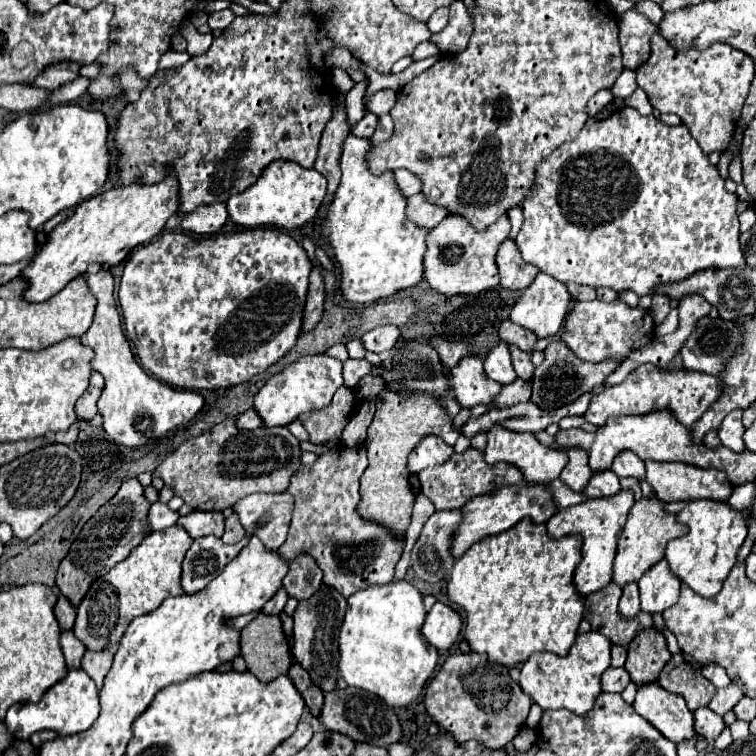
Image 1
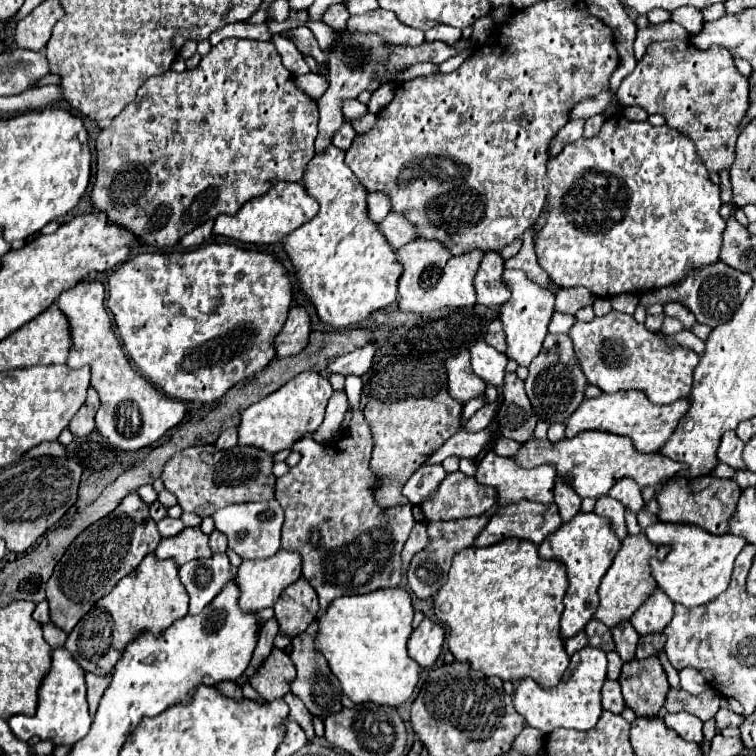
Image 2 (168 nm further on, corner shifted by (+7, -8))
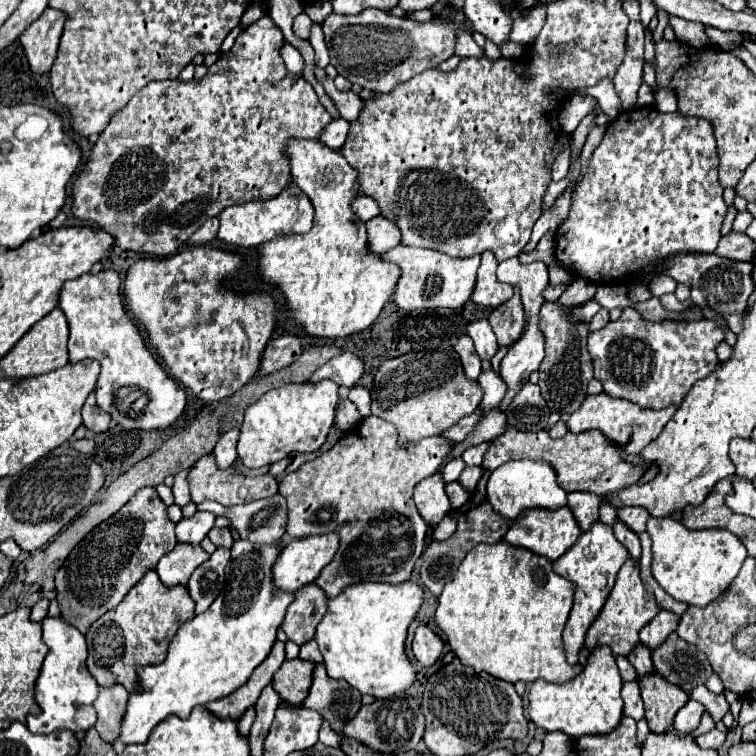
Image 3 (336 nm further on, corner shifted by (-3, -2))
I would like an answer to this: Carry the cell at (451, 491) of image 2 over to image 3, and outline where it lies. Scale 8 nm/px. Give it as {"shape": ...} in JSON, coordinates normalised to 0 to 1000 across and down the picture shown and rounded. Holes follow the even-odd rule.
{"shape":[[[604,636],[589,642],[589,652],[591,652],[599,673],[607,673],[607,671],[612,671],[612,668],[620,663],[620,652],[618,652]]]}

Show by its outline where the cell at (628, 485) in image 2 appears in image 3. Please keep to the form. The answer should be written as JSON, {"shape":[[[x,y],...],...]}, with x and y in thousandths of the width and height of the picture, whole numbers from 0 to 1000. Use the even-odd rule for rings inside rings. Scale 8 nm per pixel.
{"shape":[[[835,671],[835,673],[819,673],[816,684],[824,694],[829,694],[835,702],[840,705],[851,705],[853,702],[853,692],[858,687],[856,673],[851,671]]]}

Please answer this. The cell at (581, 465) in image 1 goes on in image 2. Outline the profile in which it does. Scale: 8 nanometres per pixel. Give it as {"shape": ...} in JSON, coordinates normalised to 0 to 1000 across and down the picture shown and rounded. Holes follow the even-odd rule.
{"shape":[[[737,631],[737,636],[734,636],[734,665],[739,671],[742,687],[753,689],[753,687],[758,687],[758,681],[766,679],[769,657],[761,652],[761,647],[747,634]]]}

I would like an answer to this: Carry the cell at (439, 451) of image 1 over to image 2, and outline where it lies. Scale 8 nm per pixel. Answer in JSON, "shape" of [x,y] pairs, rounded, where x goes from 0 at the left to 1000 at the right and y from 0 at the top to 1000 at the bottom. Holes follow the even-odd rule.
{"shape":[[[575,612],[575,615],[557,615],[541,631],[541,636],[533,642],[533,655],[546,668],[554,668],[560,660],[565,660],[575,649],[575,644],[581,644],[586,631],[589,631],[586,615],[581,615],[581,612]]]}

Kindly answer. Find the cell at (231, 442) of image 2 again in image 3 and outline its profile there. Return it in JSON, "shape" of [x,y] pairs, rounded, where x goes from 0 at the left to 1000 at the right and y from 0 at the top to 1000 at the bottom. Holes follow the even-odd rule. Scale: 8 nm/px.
{"shape":[[[306,567],[287,583],[287,589],[282,594],[282,604],[284,604],[284,612],[290,620],[303,620],[308,615],[308,610],[313,607],[313,599],[311,599],[313,581],[316,581],[316,567]]]}

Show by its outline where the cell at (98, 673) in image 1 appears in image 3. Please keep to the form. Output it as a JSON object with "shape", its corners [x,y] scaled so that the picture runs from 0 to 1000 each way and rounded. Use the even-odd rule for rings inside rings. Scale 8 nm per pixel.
{"shape":[[[149,906],[147,911],[131,914],[131,922],[126,927],[126,940],[128,940],[126,964],[144,983],[152,983],[157,978],[168,925],[171,917],[168,911],[163,911],[163,906]]]}

